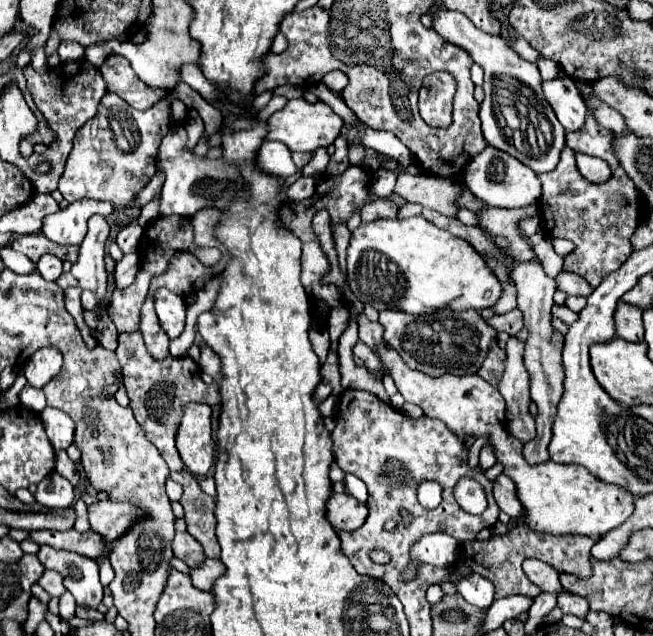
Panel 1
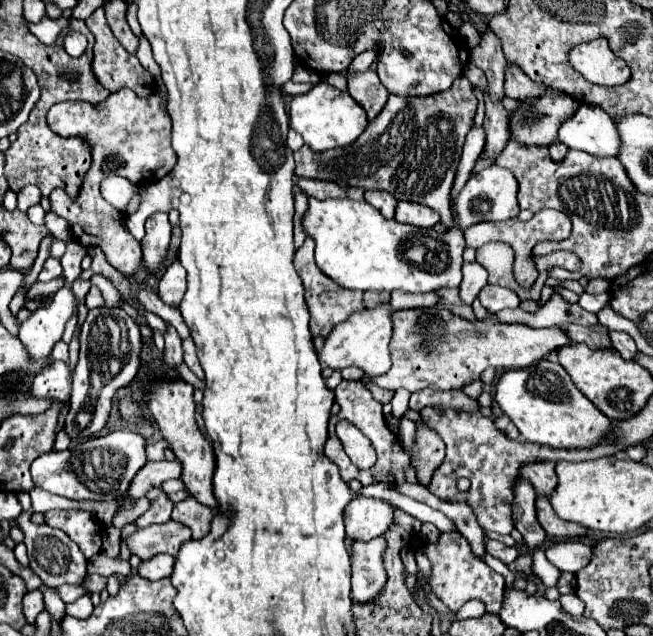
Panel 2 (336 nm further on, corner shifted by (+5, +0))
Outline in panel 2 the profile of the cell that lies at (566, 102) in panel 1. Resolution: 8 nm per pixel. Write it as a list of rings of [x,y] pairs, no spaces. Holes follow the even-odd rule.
[[[582,104],[580,110],[562,124],[558,140],[568,148],[588,152],[598,158],[618,156],[620,138],[610,116],[598,106]]]

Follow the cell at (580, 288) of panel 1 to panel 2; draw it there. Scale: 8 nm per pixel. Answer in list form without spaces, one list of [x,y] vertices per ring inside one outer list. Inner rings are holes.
[[[612,330],[610,332],[610,340],[612,340],[614,348],[618,350],[618,354],[624,356],[624,360],[634,360],[634,356],[636,356],[636,344],[634,344],[634,340],[628,334]]]

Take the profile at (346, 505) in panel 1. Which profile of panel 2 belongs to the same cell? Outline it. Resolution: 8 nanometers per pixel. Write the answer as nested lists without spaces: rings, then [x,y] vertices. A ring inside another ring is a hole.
[[[358,496],[344,510],[348,536],[356,540],[372,540],[390,528],[394,508],[378,498]]]

